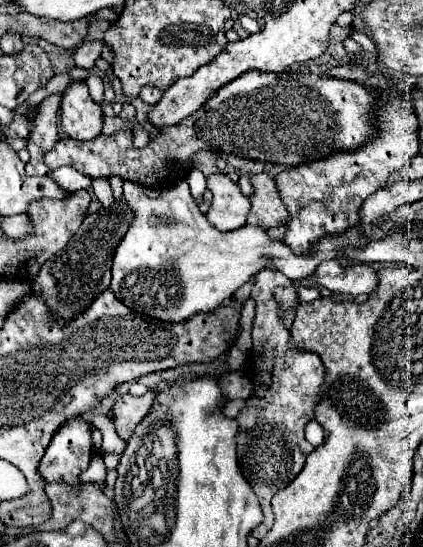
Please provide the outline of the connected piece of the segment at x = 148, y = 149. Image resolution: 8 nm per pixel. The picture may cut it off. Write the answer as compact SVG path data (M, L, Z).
M249 70L247 74L241 74L233 82L221 86L211 98L187 116L183 122L167 128L159 128L145 148L133 146L133 130L117 130L115 134L99 134L95 140L79 142L79 140L59 140L53 150L45 154L45 166L49 170L57 170L61 166L71 166L79 170L81 174L89 178L111 178L119 176L129 182L137 182L145 188L157 188L165 190L175 180L181 180L185 170L191 168L193 156L201 150L211 150L217 154L233 154L247 160L259 160L259 162L271 162L281 166L299 166L313 160L329 158L337 152L351 152L357 148L363 148L363 144L371 142L377 136L377 108L381 102L381 92L363 86L353 80L341 80L333 76L317 76L311 72L259 72Z

